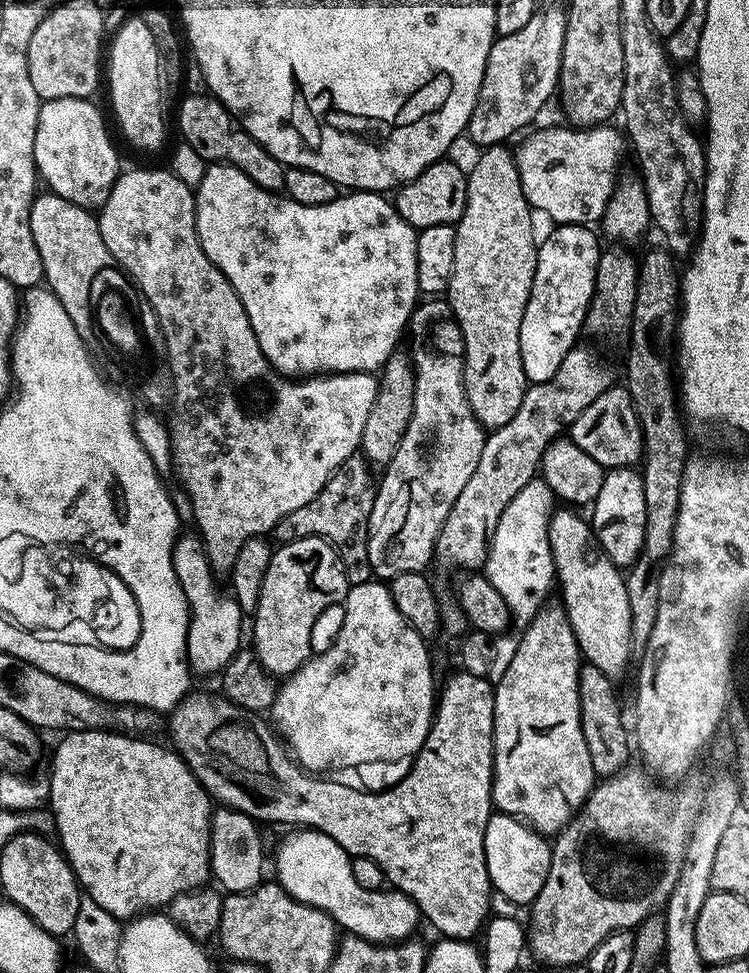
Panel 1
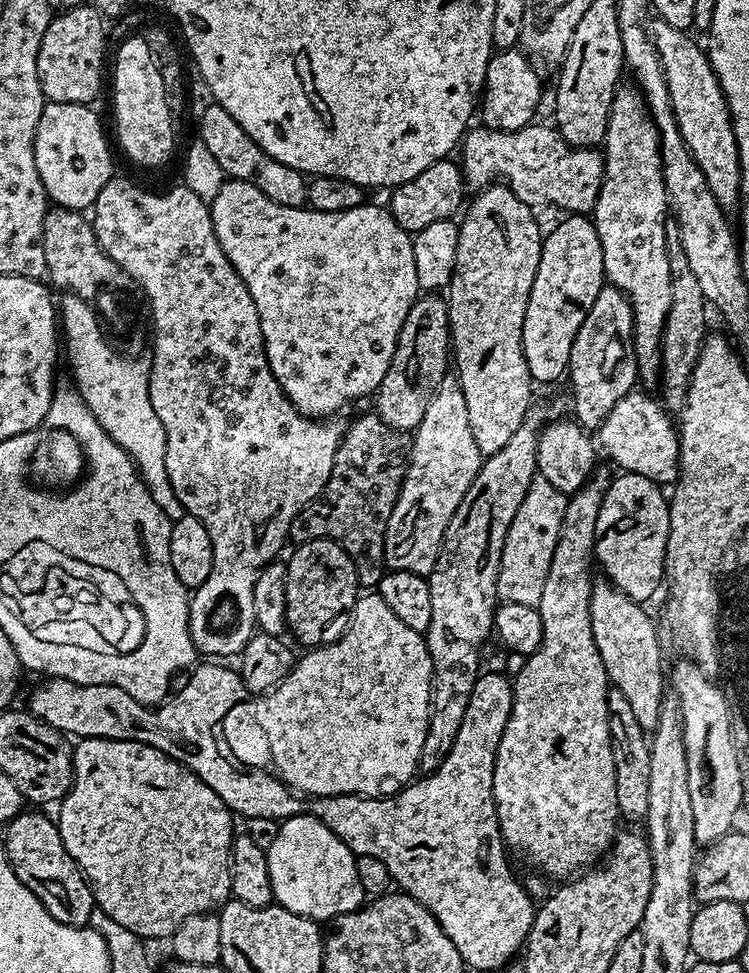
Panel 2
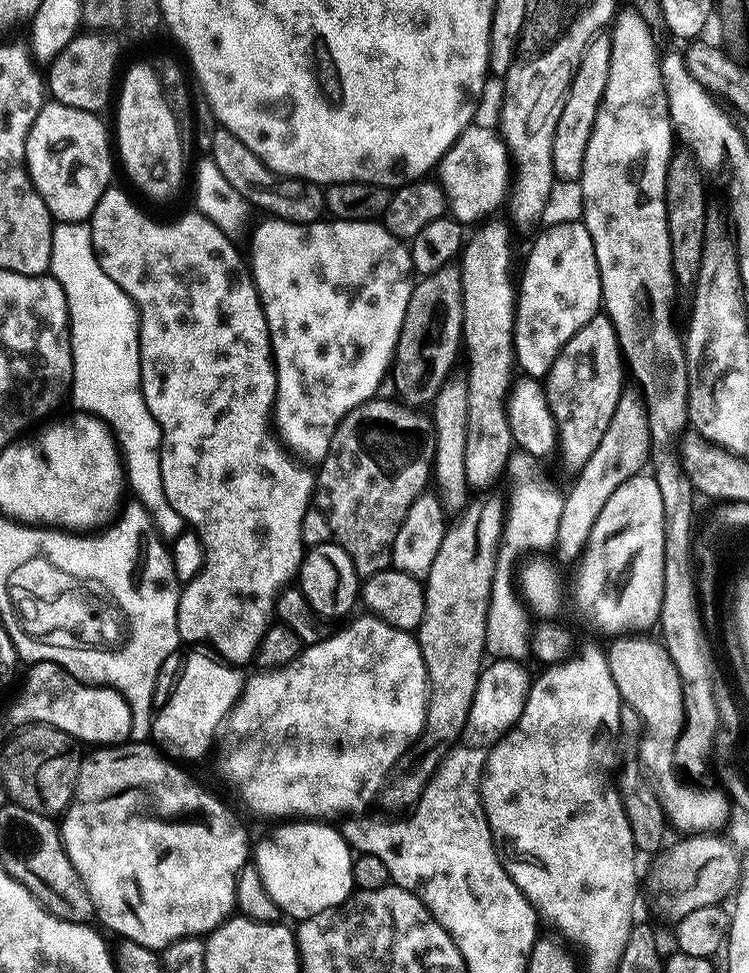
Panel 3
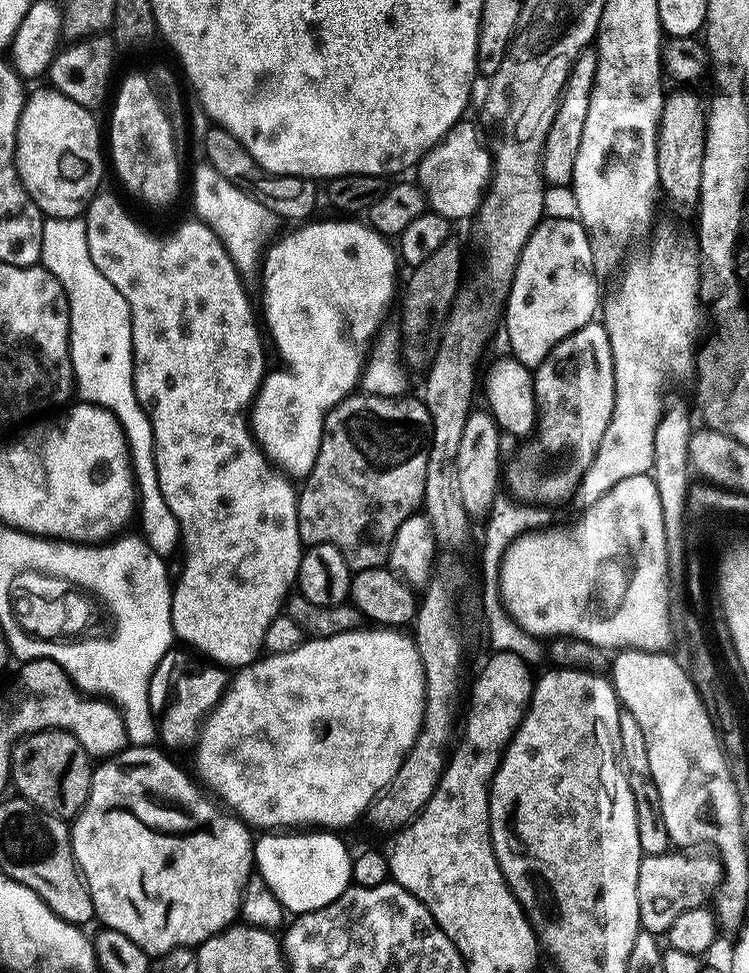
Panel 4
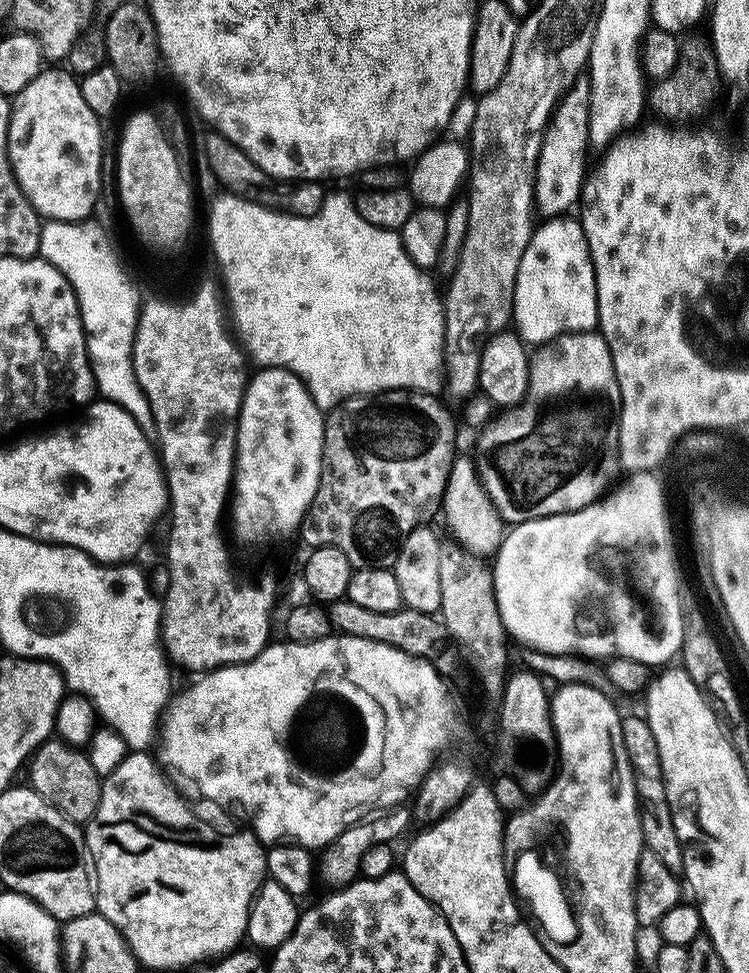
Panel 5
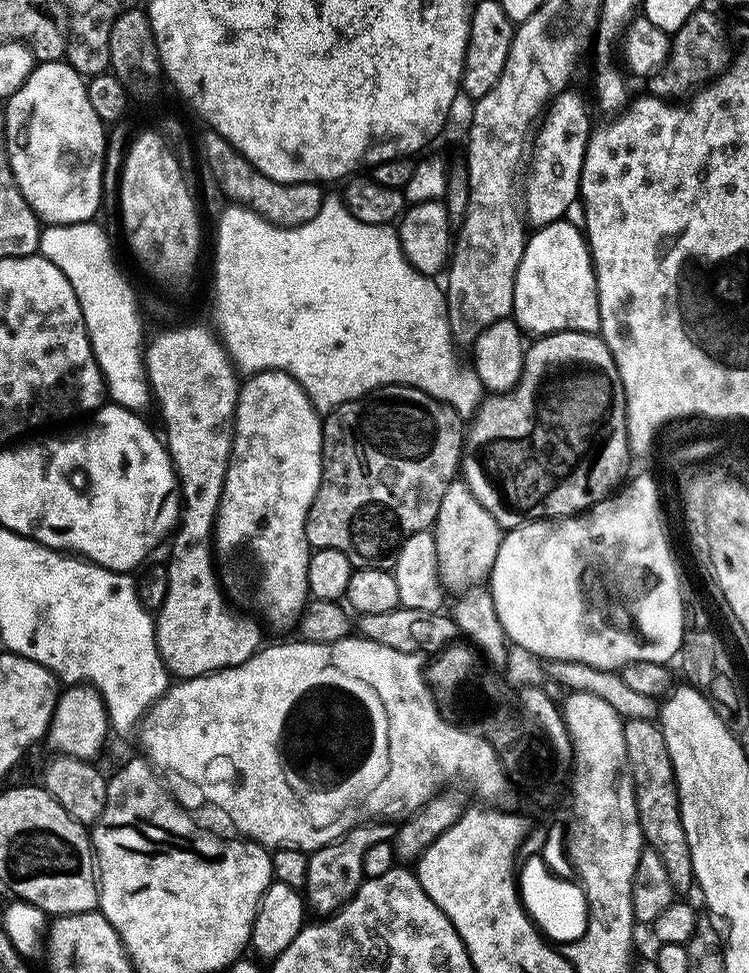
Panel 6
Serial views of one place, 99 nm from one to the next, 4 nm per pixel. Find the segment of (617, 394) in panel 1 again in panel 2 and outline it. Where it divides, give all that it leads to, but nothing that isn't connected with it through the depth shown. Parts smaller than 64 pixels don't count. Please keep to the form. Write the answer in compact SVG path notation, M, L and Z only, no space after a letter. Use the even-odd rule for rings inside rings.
M639 390L627 392L621 400L614 402L603 422L596 425L594 444L625 473L645 476L657 485L671 485L677 479L680 467L680 437L673 421L672 424L668 421L668 414L657 401L656 404Z

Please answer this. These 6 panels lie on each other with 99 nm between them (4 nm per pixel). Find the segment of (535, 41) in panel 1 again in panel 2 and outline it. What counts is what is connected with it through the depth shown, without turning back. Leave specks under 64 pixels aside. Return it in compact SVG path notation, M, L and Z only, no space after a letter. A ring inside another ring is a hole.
M500 50L488 61L484 75L484 99L480 104L481 123L496 131L517 132L530 124L536 116L542 95L540 78L529 57L520 50Z

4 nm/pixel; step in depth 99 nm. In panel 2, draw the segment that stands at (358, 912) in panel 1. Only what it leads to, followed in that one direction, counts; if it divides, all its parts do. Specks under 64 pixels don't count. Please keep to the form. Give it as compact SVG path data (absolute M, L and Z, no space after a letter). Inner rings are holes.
M311 814L291 816L277 828L272 845L266 848L275 903L317 922L331 922L365 903L362 886L358 886L356 856L335 832Z

